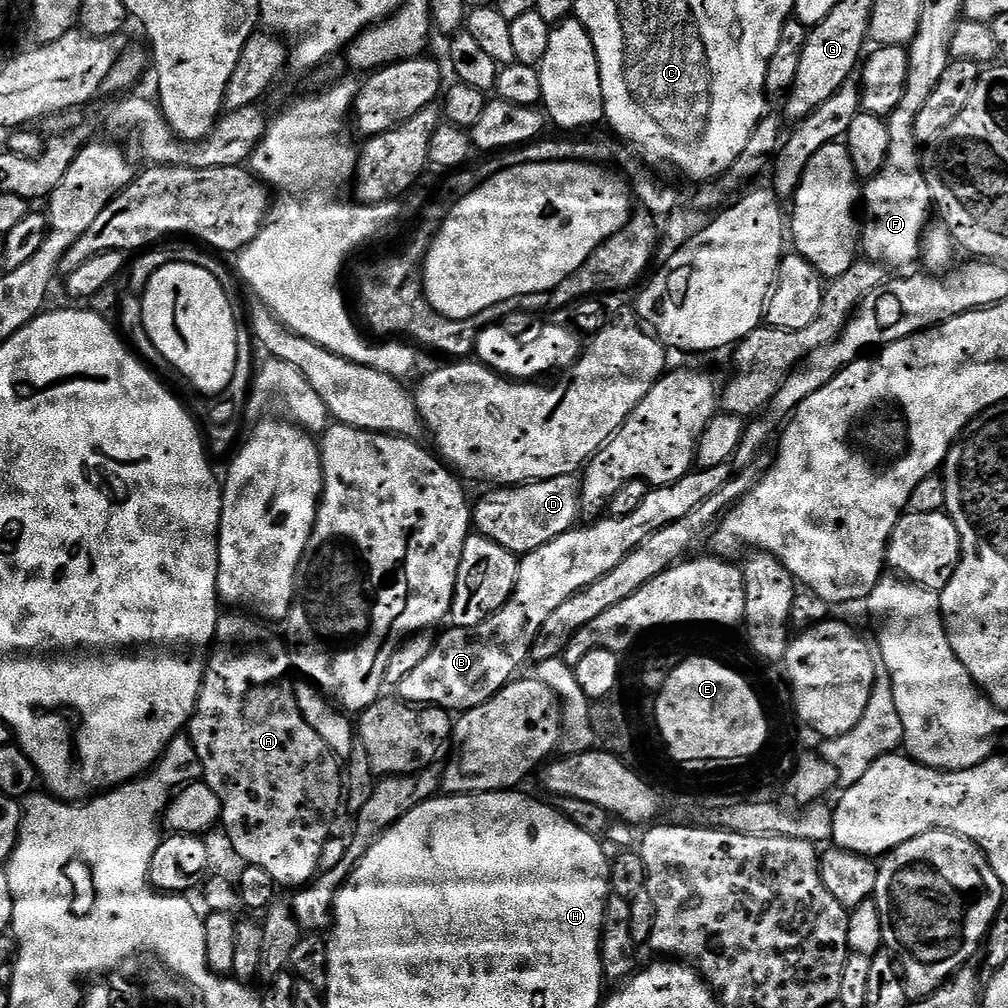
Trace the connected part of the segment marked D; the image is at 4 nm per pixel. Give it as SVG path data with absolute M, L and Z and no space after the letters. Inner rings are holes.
M575 475L531 484L500 486L474 504L474 528L481 536L497 540L502 547L517 554L533 552L554 538L572 531L581 519L580 482Z

